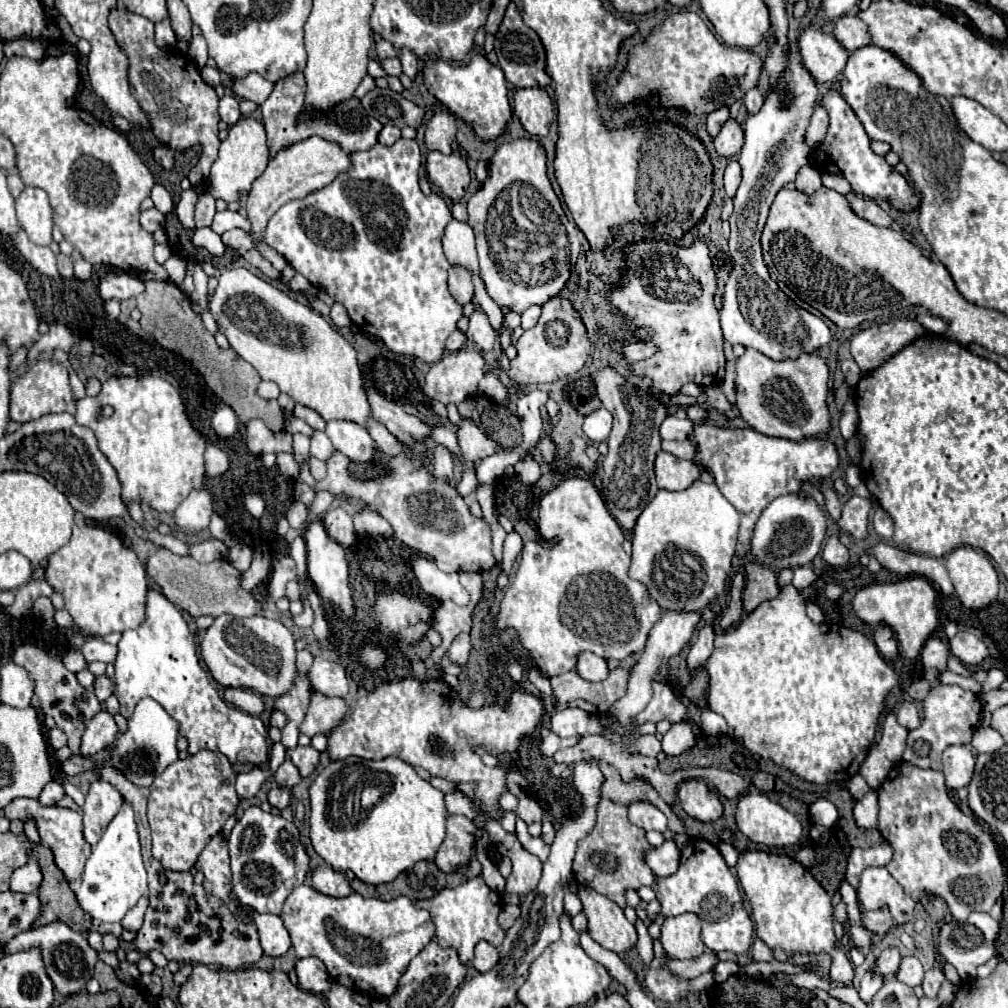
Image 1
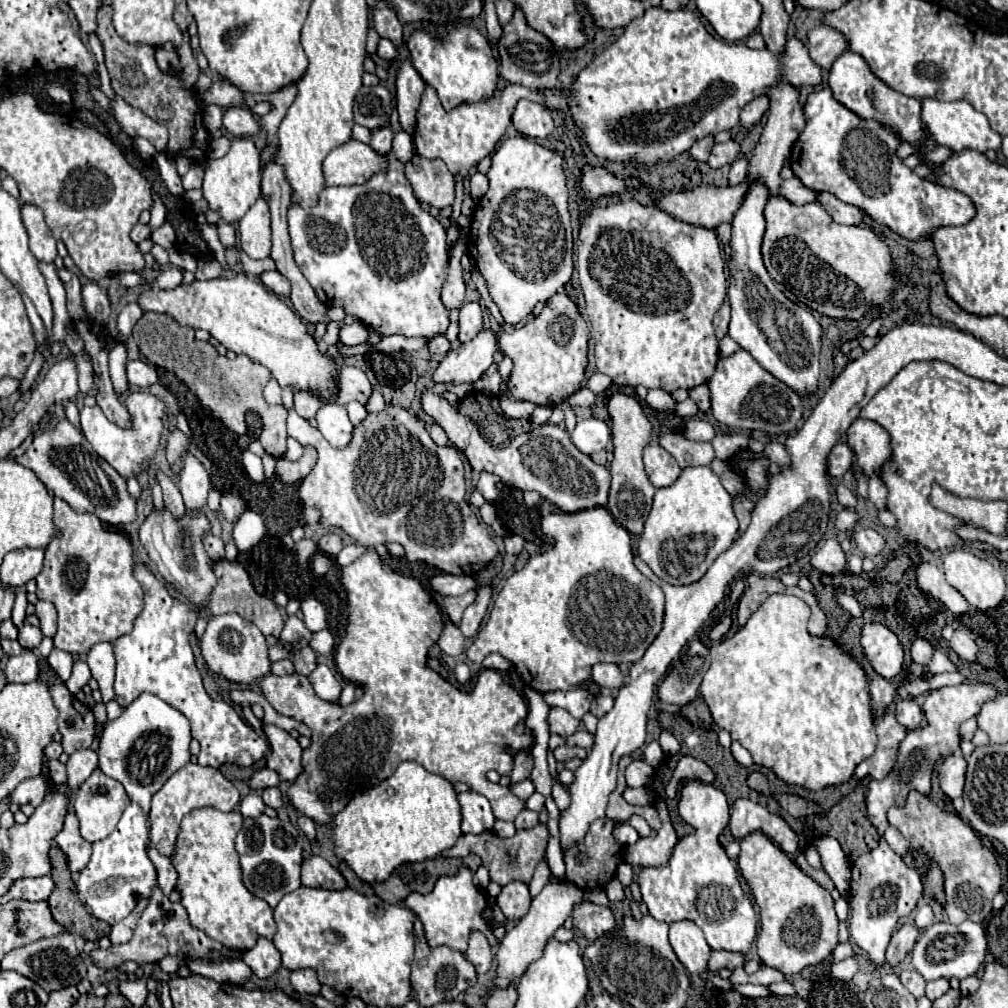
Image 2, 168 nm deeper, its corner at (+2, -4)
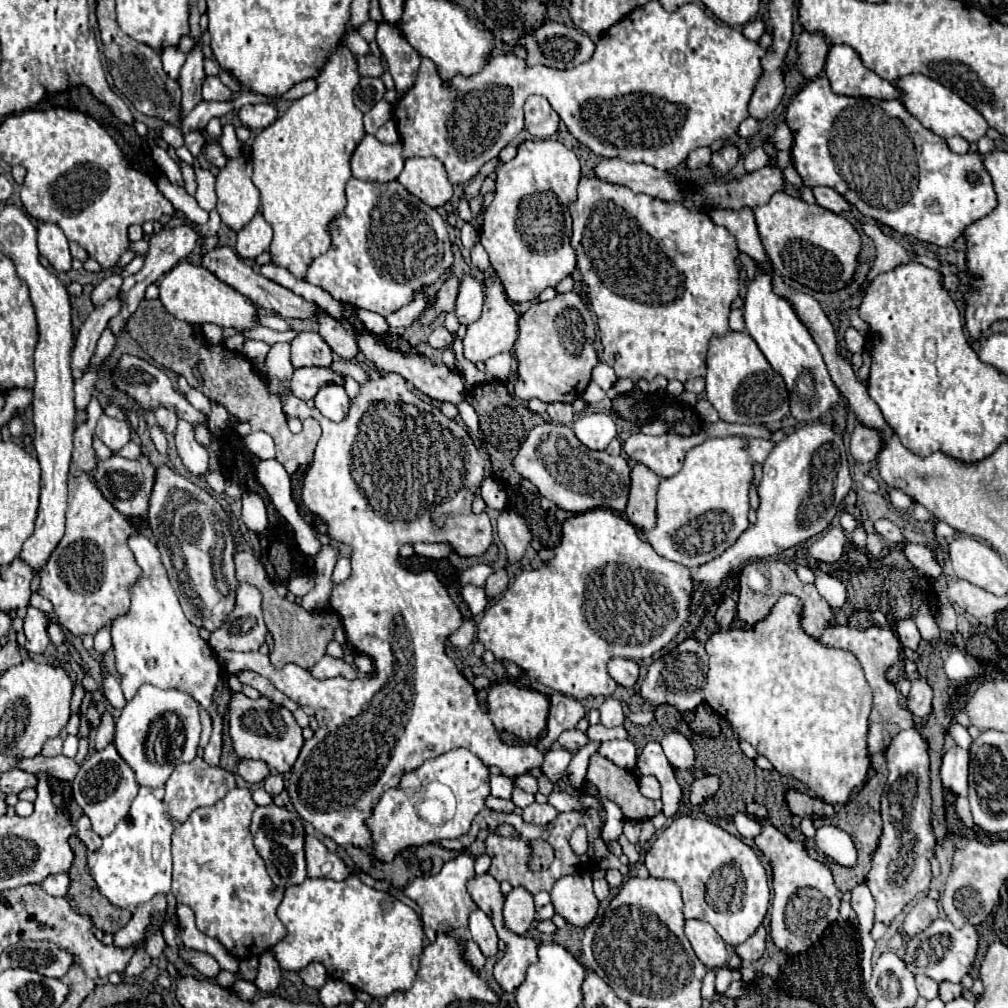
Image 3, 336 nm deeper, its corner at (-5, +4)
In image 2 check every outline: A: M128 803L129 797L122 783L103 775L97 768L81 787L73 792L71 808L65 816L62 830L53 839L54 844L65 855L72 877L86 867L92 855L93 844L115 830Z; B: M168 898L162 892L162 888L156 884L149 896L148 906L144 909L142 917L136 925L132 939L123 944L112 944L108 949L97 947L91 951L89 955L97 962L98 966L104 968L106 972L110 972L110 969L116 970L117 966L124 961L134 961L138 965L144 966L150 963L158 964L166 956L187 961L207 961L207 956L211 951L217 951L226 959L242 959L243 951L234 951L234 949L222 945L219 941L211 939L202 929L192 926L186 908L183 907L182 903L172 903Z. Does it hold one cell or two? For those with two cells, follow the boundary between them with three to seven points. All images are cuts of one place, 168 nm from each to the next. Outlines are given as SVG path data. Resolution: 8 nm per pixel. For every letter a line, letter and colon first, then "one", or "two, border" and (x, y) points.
A: two, border (71, 807), (77, 816), (79, 832), (92, 844)
B: one

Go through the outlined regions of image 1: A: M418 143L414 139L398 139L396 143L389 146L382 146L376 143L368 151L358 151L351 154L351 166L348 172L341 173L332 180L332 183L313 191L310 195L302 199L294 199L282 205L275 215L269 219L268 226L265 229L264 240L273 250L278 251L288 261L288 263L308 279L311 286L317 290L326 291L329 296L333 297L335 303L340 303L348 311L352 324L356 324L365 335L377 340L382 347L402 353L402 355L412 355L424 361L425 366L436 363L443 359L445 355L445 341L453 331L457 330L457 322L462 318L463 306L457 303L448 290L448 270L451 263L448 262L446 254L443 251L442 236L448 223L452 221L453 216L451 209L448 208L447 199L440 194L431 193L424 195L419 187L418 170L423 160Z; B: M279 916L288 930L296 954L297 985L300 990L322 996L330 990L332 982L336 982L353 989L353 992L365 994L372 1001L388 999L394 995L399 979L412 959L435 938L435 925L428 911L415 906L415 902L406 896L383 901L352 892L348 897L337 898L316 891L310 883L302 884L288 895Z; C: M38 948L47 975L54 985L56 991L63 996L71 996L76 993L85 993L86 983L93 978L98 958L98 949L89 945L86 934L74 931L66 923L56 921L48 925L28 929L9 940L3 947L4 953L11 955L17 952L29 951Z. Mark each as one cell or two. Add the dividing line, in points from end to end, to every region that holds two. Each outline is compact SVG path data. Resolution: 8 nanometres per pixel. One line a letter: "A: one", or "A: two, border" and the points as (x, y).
A: one
B: two, border (297, 959), (305, 956), (315, 956), (323, 964), (327, 975), (332, 981)
C: one

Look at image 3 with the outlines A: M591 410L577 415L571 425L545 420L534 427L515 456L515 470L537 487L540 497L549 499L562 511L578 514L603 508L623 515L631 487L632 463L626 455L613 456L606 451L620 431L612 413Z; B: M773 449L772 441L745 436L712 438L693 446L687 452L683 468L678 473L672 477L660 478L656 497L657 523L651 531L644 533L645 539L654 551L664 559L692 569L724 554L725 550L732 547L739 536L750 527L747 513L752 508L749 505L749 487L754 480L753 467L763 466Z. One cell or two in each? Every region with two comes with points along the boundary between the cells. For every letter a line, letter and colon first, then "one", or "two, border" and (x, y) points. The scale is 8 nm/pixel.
A: two, border (571, 425), (574, 435), (589, 449), (605, 450)
B: one

